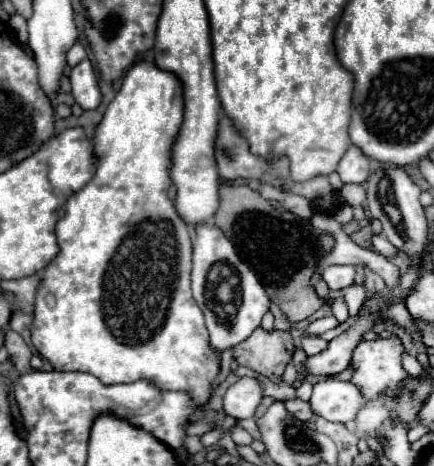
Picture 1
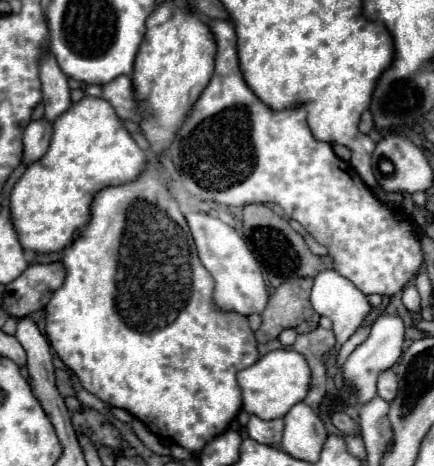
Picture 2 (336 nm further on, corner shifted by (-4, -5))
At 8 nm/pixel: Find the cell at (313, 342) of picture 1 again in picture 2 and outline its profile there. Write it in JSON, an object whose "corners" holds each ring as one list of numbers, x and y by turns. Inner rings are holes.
{"corners":[[386,370,378,378,378,396,392,402,392,396,396,396,396,374,392,370]]}

